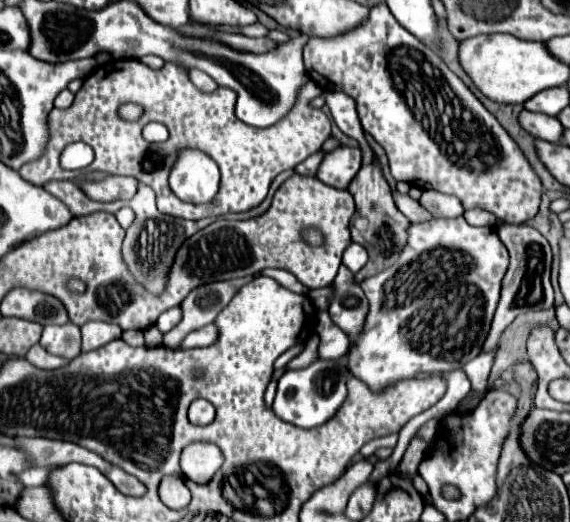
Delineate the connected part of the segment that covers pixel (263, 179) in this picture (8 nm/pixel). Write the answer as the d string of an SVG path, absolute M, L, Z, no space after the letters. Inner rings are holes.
M110 60L98 66L82 88L76 92L74 104L66 110L52 108L48 114L48 144L38 160L24 164L18 172L24 180L36 182L36 186L48 180L78 180L86 172L106 172L132 176L138 182L150 186L156 192L158 208L162 214L170 214L186 220L200 220L206 216L222 216L228 212L246 212L256 208L268 194L270 182L282 170L294 168L310 154L318 152L330 138L330 120L322 110L310 108L308 102L322 94L322 90L310 80L306 82L294 102L288 116L268 128L252 128L236 118L236 92L230 88L216 88L212 94L200 92L188 78L188 70L178 64L164 64L160 70L152 70L138 60ZM126 102L138 102L144 106L144 116L136 122L126 122L118 116L118 106ZM148 122L162 122L170 138L162 144L148 144L142 138L142 128ZM72 142L86 142L92 146L96 158L84 170L68 172L60 166L58 158L64 146ZM180 148L196 148L206 152L220 168L220 190L210 204L194 206L176 198L168 186L168 174L176 162Z

